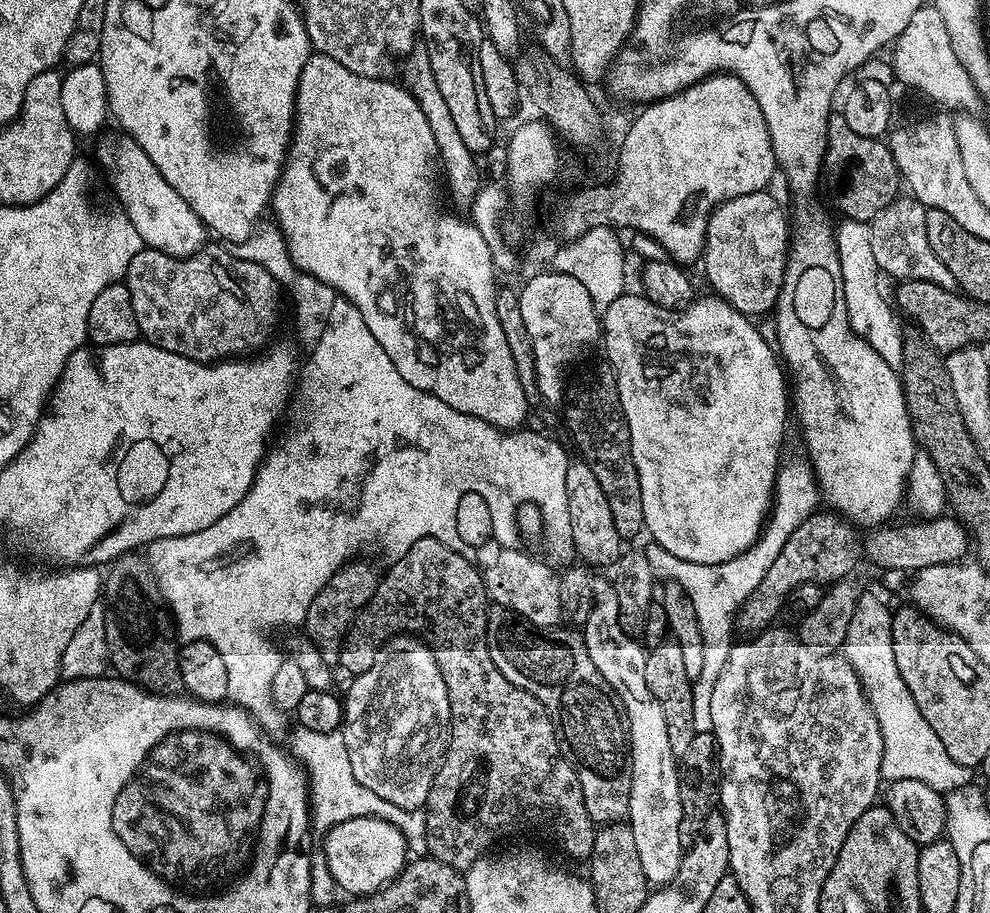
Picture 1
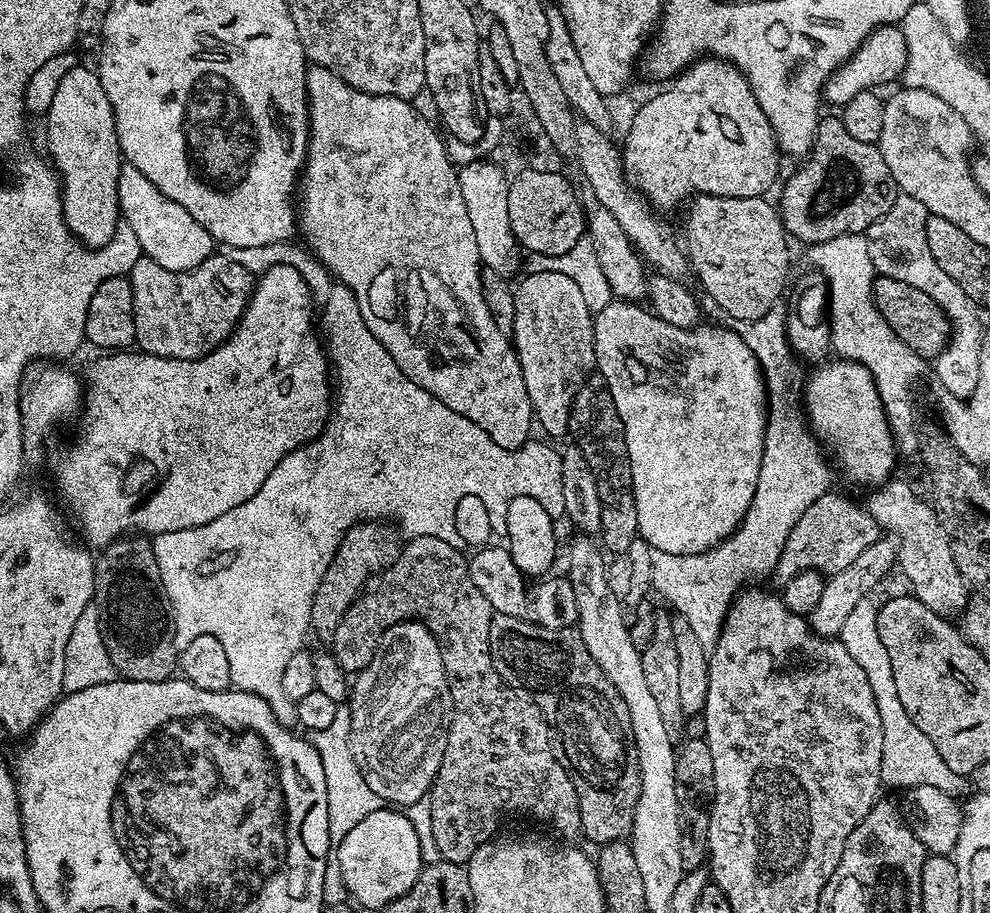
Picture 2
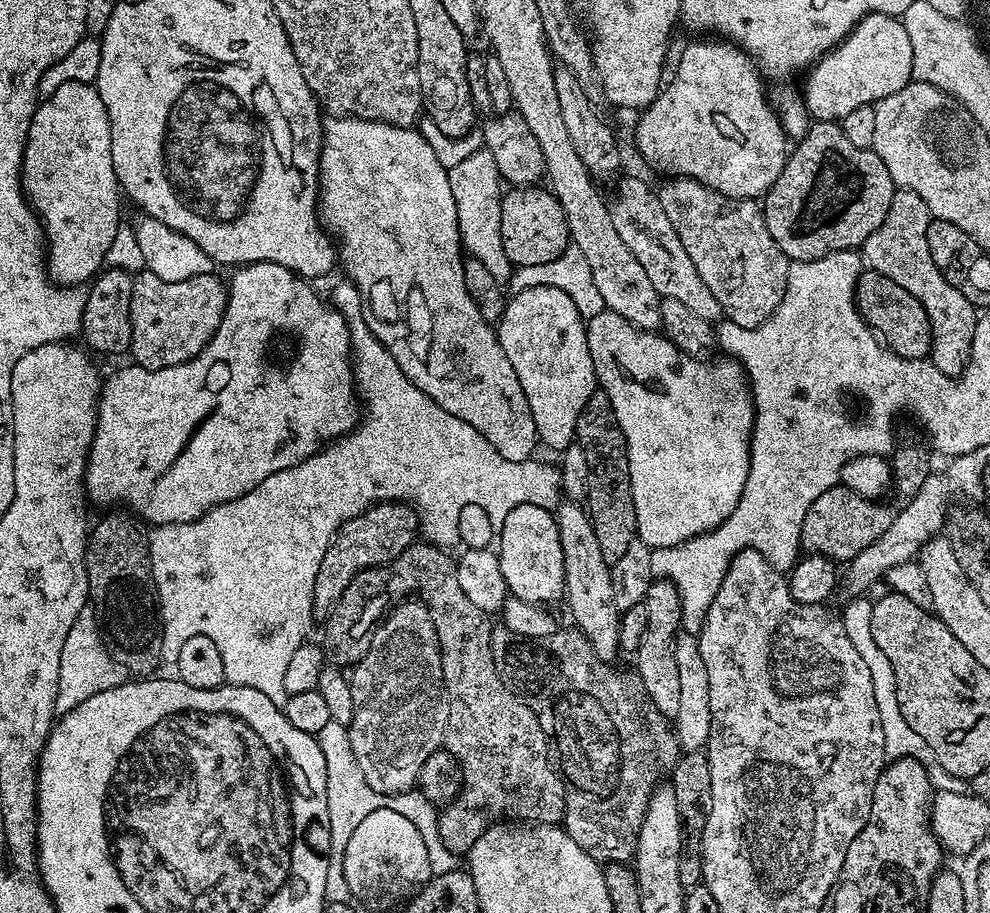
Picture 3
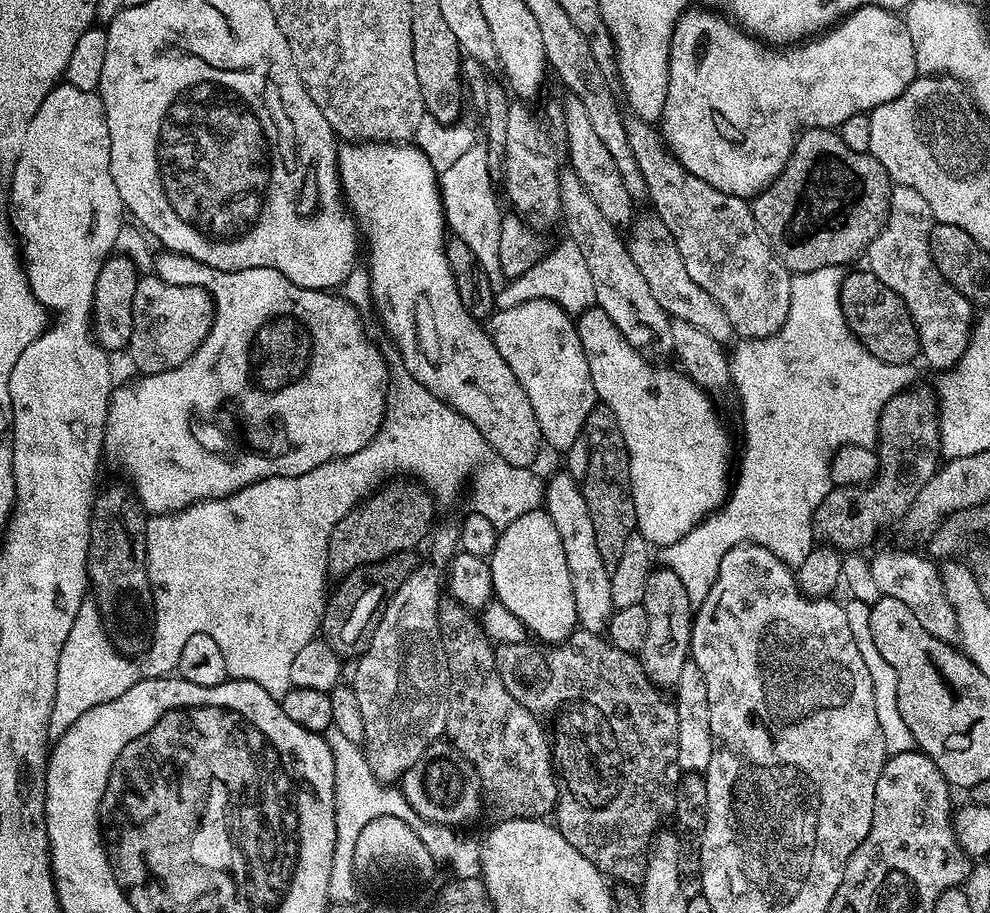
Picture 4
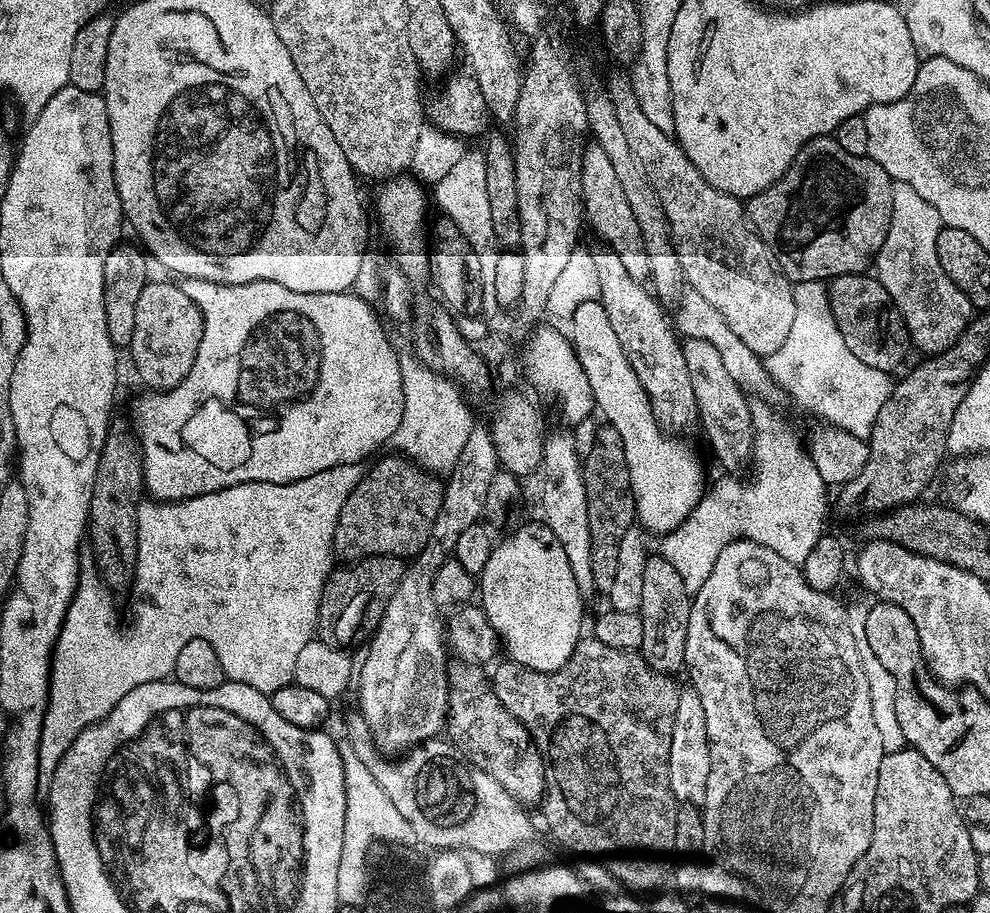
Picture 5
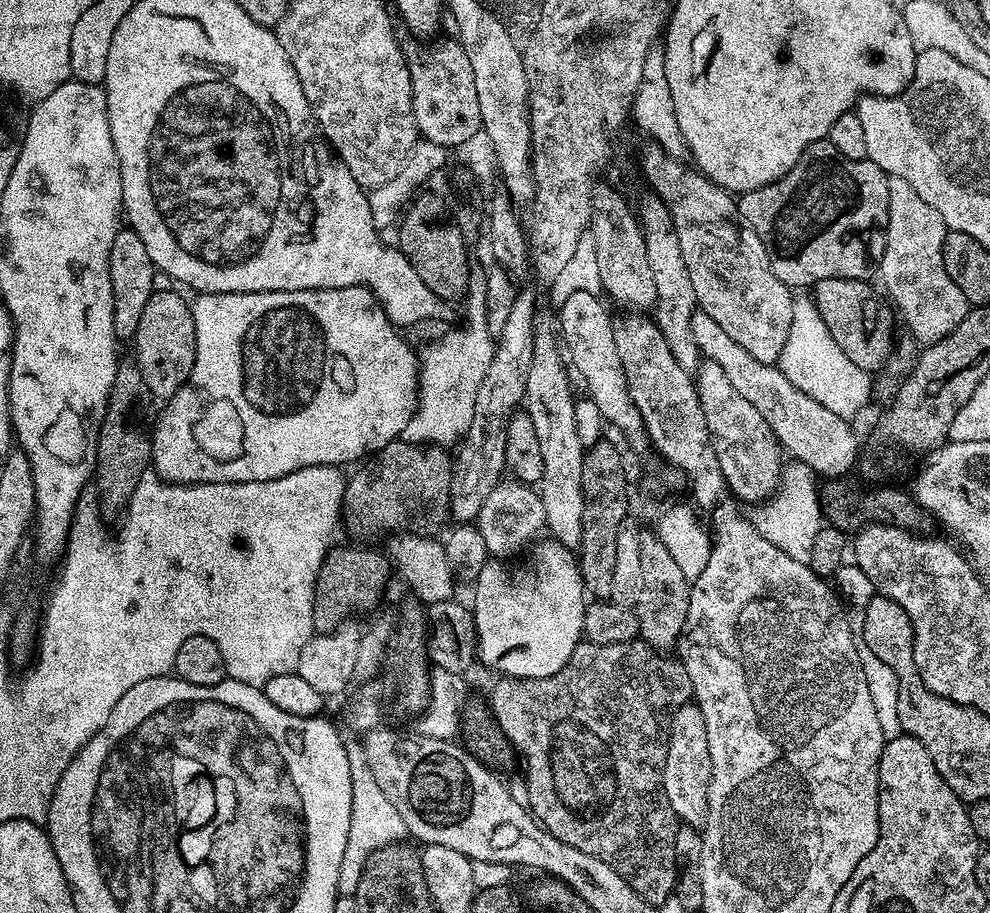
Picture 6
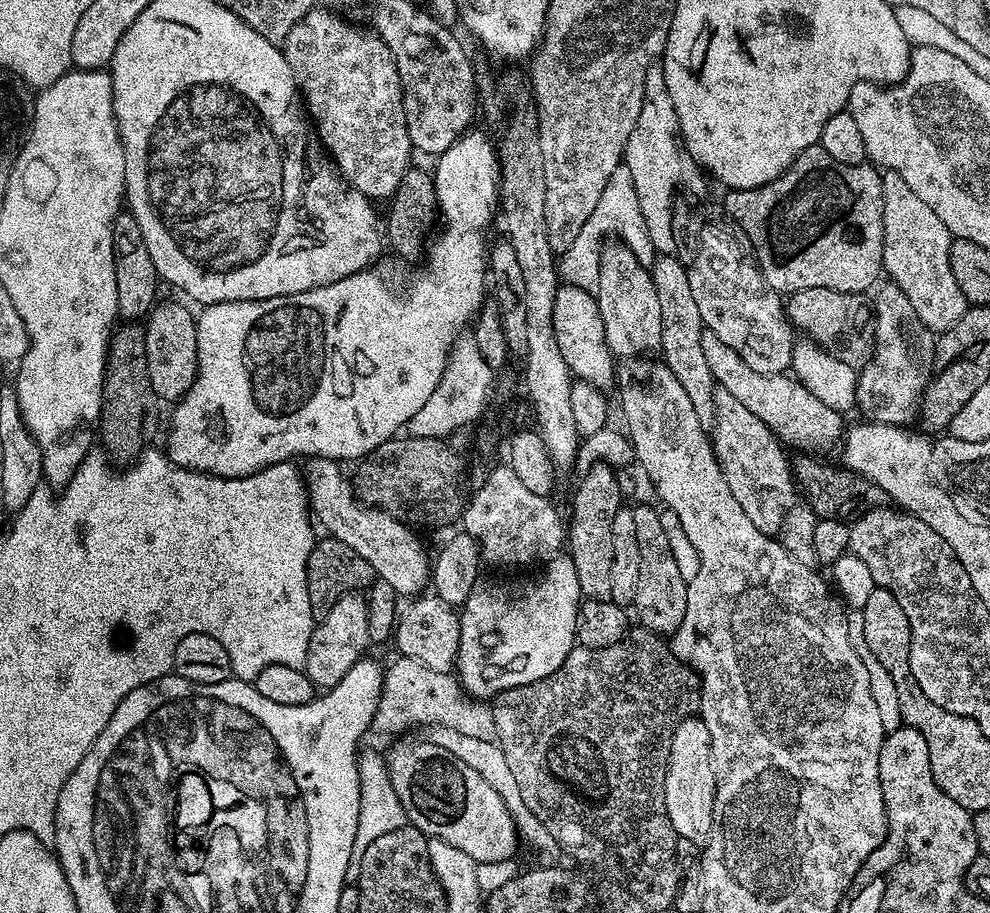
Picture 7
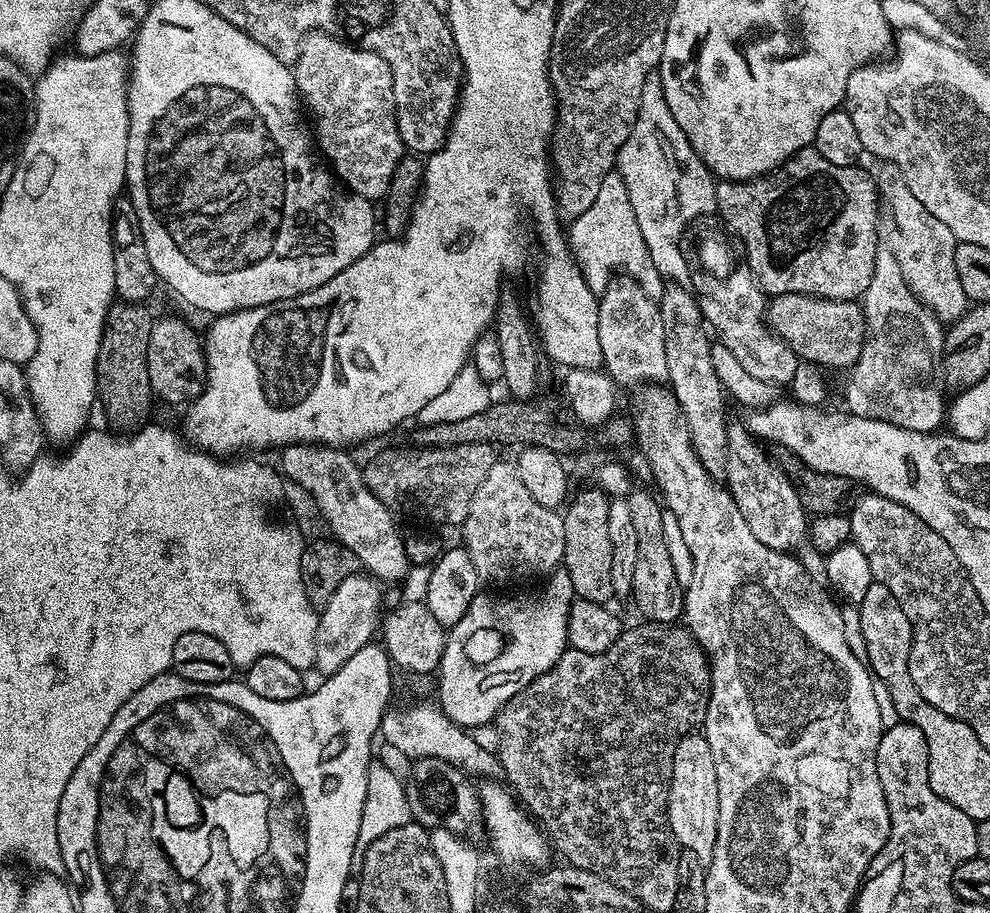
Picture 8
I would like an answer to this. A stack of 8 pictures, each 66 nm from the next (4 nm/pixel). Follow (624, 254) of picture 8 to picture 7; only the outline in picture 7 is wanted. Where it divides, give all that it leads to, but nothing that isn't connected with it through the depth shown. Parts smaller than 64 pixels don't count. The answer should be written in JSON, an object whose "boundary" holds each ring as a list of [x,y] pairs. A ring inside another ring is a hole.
{"boundary":[[[624,163],[614,168],[599,198],[598,205],[594,208],[594,213],[590,214],[590,218],[578,232],[574,245],[561,255],[558,262],[558,274],[561,281],[596,296],[600,288],[600,251],[604,247],[605,240],[612,237],[618,237],[623,243],[626,243],[639,262],[647,268],[651,267],[658,255],[652,235],[647,229],[646,218],[642,215],[641,199],[638,198],[637,187],[634,186],[634,177],[632,177],[630,168]]]}

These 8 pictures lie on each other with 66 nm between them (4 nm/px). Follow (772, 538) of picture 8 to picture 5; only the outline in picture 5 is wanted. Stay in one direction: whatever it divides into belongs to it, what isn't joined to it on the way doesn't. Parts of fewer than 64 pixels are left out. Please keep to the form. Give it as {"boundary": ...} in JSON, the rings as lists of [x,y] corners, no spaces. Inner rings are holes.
{"boundary":[[[687,337],[682,343],[682,358],[686,358],[686,370],[690,374],[690,386],[694,390],[696,399],[696,415],[699,427],[704,427],[704,436],[716,455],[716,460],[724,468],[729,468],[729,473],[736,474],[740,467],[747,465],[752,459],[752,439],[754,438],[754,426],[752,425],[752,404],[744,389],[730,378],[722,357],[718,350],[710,346],[710,342],[702,342],[702,338]]]}

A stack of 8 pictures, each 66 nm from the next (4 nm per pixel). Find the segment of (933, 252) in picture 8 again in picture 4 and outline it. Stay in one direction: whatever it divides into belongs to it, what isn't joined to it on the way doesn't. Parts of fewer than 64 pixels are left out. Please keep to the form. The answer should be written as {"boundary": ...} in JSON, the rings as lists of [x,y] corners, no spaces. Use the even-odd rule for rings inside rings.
{"boundary":[[[896,184],[890,194],[890,210],[880,233],[870,242],[866,253],[867,271],[874,273],[910,310],[918,330],[920,356],[932,368],[951,370],[960,363],[974,327],[974,305],[938,270],[930,254],[932,211],[926,198],[910,186]]]}

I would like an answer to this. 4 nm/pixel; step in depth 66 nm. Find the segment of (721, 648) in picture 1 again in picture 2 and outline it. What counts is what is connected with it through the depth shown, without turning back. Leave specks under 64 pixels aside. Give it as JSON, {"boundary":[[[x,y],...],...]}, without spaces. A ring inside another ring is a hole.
{"boundary":[[[777,306],[766,310],[762,318],[749,320],[739,329],[746,346],[750,346],[750,350],[754,350],[754,358],[758,358],[760,373],[764,375],[764,389],[768,391],[768,421],[764,431],[762,470],[758,470],[758,486],[754,490],[751,506],[746,510],[736,531],[724,537],[722,543],[716,544],[710,550],[698,554],[666,554],[666,550],[654,548],[650,554],[652,592],[660,595],[669,604],[667,605],[669,609],[674,608],[672,610],[675,615],[686,618],[690,630],[694,630],[698,642],[702,642],[702,646],[709,654],[716,649],[720,632],[724,629],[728,607],[740,595],[745,585],[752,582],[747,580],[752,580],[755,576],[764,576],[767,572],[769,575],[775,569],[778,558],[782,558],[782,548],[790,538],[790,530],[794,530],[798,518],[802,518],[802,514],[806,514],[806,509],[833,487],[833,465],[809,426],[804,411],[806,368],[804,372],[803,366],[800,365],[803,364],[801,357],[792,351],[792,343],[788,341],[788,312],[782,308]]]}

